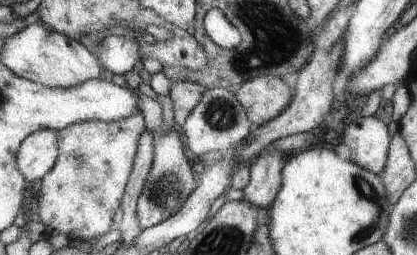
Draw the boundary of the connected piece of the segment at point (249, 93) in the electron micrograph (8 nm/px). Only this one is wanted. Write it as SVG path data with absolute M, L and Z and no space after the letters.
M275 75L243 81L243 85L235 89L235 93L239 95L239 103L247 111L251 131L259 125L267 125L267 121L275 121L275 117L279 117L279 113L287 109L291 97L289 87Z

